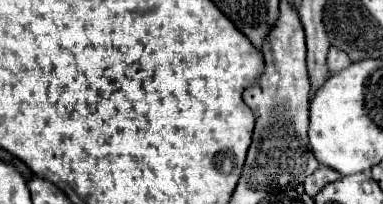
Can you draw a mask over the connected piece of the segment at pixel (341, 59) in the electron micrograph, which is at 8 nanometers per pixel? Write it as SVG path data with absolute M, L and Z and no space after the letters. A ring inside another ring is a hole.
M337 47L329 49L329 57L327 57L329 73L337 73L337 71L349 67L349 65L351 65L351 59L345 55L345 51L339 51Z

